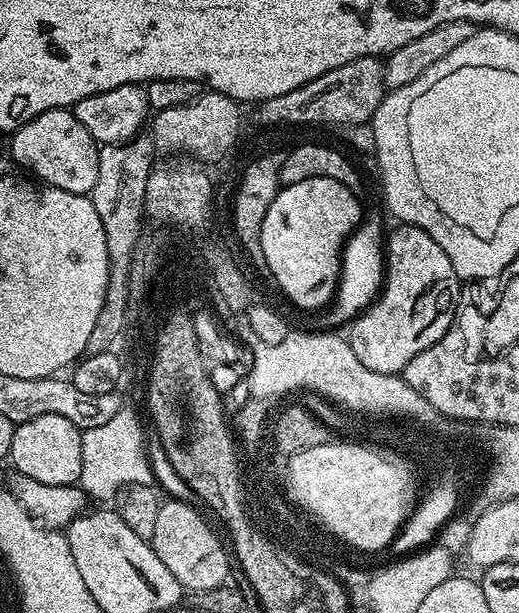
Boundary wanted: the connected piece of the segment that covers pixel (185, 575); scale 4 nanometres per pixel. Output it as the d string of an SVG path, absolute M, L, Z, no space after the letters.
M163 500L159 502L159 511L149 535L151 550L173 572L173 576L183 585L184 591L194 592L197 590L208 590L224 585L227 578L227 556L229 560L229 550L225 545L224 539L219 539L215 535L215 530L191 507L190 501Z

